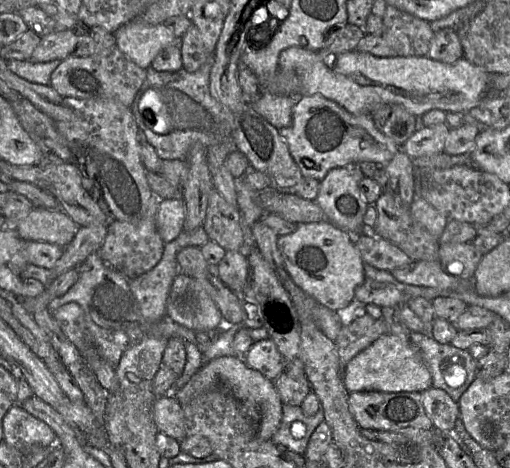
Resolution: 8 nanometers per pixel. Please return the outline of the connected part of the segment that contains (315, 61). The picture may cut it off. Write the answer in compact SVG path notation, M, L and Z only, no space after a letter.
M299 46L283 50L278 70L293 72L301 81L301 95L320 95L336 102L353 115L372 113L382 104L402 105L414 116L422 117L432 109L464 114L487 94L491 75L465 58L443 63L421 57L377 57L353 50L327 62L318 51Z

